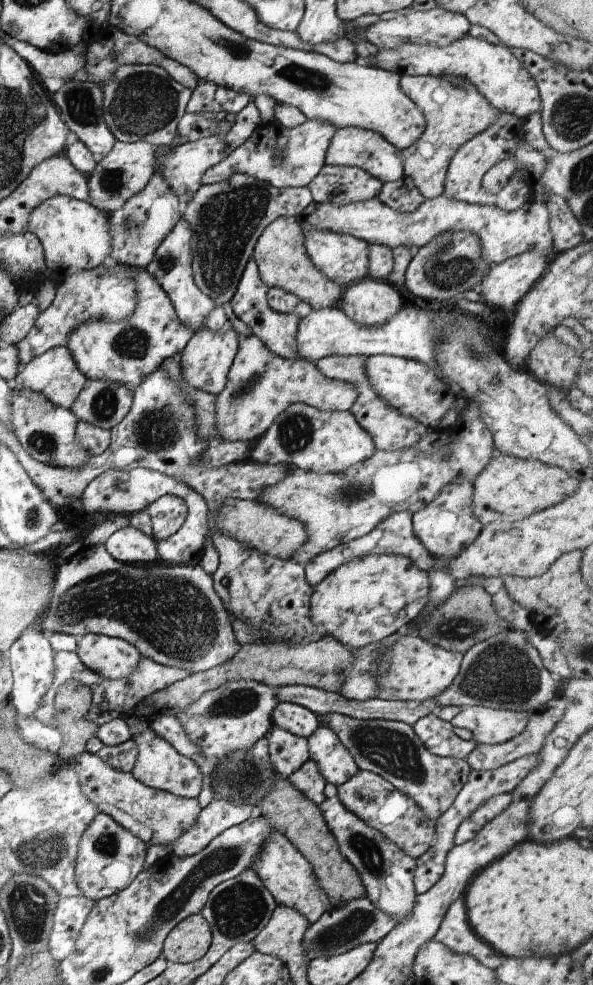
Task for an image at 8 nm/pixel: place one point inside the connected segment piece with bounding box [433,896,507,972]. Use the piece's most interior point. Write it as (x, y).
(455, 932)

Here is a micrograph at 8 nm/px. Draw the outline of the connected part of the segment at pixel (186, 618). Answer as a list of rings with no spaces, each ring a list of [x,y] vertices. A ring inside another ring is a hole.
[[[97,544],[93,546],[83,546],[81,550],[66,560],[66,562],[56,568],[56,575],[54,580],[51,580],[51,599],[49,600],[49,607],[46,610],[46,618],[41,624],[43,633],[66,633],[74,635],[79,638],[82,635],[108,635],[109,637],[116,637],[133,644],[141,654],[142,657],[153,660],[161,665],[167,667],[174,667],[192,673],[201,673],[218,666],[219,664],[229,661],[239,650],[241,644],[236,640],[233,632],[233,622],[231,620],[230,612],[226,605],[221,601],[218,593],[213,587],[213,578],[206,573],[200,565],[174,564],[170,565],[166,562],[159,561],[150,564],[128,564],[121,563],[119,560],[112,558],[110,553],[105,549],[105,544]],[[208,652],[213,652],[212,658],[206,658]]]

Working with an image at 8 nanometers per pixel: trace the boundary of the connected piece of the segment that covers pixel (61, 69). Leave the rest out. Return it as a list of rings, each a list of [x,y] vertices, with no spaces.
[[[11,41],[11,47],[29,64],[39,80],[59,78],[64,81],[73,79],[74,75],[85,65],[85,49],[80,44],[62,51],[44,50],[24,41]]]

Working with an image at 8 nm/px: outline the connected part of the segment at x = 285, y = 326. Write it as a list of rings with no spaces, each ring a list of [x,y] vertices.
[[[251,258],[245,266],[243,275],[236,287],[236,292],[231,298],[232,310],[236,316],[248,324],[252,333],[256,335],[275,355],[287,359],[302,359],[297,356],[295,338],[297,333],[296,315],[275,311],[267,302],[269,287],[259,275],[259,266]]]

